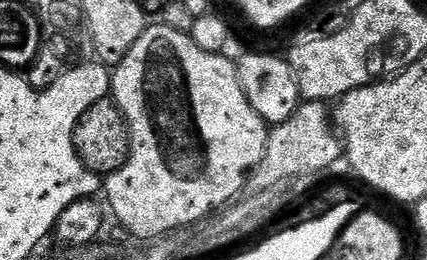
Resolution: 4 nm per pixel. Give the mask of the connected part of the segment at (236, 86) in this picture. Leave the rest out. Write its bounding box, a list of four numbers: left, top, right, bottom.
[104,23,268,242]

